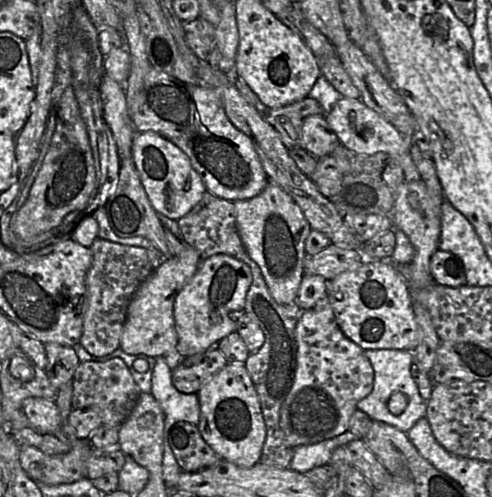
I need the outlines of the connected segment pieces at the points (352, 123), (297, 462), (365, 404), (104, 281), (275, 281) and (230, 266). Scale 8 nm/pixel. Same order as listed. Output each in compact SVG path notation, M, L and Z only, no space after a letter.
M341 97L333 109L325 115L326 121L346 148L361 155L385 152L396 158L404 171L404 182L420 180L411 158L412 137L400 133L391 123L365 105L361 99Z
M349 431L335 438L322 442L300 446L295 449L295 454L289 468L293 471L306 474L313 468L328 465L333 451L339 446L346 446L351 439Z
M397 349L365 350L374 370L374 386L371 393L357 403L357 409L365 412L372 420L391 425L407 433L426 416L426 402L420 395L411 375L414 352Z
M99 237L89 249L92 262L85 276L87 309L79 345L93 356L105 356L120 347L129 302L139 285L164 259L158 250L123 245Z
M271 181L257 196L234 204L241 241L250 259L258 265L271 296L279 304L296 302L305 274L305 241L312 230L302 210L289 194Z
M228 254L203 257L197 272L181 289L174 302L175 328L178 336L176 350L185 358L216 347L227 335L236 332L236 314L244 313L246 295L253 281L250 266Z

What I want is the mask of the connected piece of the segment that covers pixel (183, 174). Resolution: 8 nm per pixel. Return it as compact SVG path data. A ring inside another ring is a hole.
M155 132L135 133L132 156L141 184L152 207L167 218L178 220L188 213L207 191L202 177L192 167L188 156L173 142Z

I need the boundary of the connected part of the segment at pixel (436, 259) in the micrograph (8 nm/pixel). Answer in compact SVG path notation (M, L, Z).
M437 250L430 260L430 272L439 285L457 288L466 285L466 275L461 259L448 251Z

